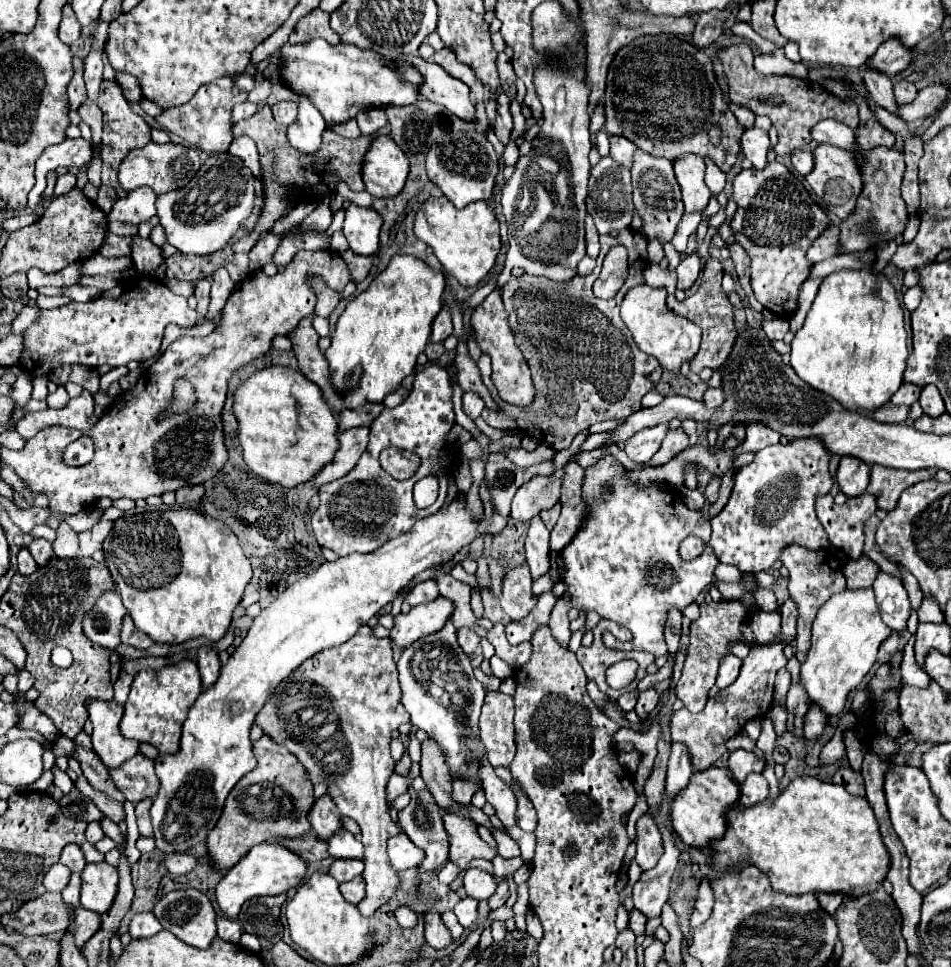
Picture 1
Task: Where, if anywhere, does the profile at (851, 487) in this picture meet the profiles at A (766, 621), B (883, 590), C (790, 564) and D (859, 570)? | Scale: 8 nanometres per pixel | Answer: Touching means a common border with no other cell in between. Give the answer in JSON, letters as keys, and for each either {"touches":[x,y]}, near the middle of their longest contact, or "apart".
{"A":"apart","B":"apart","C":"apart","D":"apart"}

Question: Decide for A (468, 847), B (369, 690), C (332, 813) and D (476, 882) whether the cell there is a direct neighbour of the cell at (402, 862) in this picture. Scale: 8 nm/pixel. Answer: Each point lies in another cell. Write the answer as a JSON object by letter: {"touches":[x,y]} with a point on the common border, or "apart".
{"A":"apart","B":{"touches":[387,852]},"C":"apart","D":"apart"}

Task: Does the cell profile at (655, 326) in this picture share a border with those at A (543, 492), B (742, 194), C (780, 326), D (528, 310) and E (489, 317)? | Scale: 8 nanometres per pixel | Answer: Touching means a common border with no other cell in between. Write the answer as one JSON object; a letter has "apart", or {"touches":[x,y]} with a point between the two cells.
{"A":"apart","B":"apart","C":"apart","D":{"touches":[630,330]},"E":"apart"}

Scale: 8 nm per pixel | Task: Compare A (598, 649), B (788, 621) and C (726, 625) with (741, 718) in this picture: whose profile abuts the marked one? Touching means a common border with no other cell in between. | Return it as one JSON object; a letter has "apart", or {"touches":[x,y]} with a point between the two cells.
{"A":"apart","B":{"touches":[780,641]},"C":{"touches":[696,712]}}

